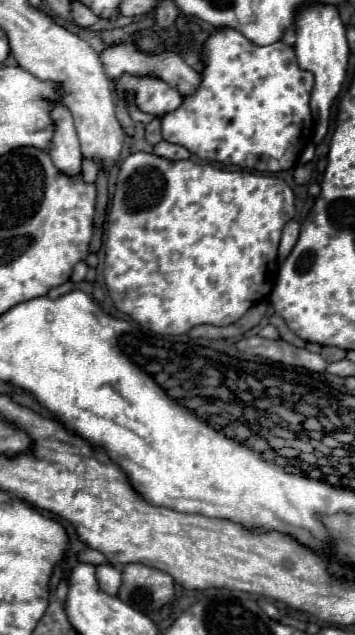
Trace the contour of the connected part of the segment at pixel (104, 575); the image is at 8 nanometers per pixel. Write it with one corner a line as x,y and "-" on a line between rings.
98,565
96,567
96,579
98,579
98,585
104,593
108,595
116,595
118,589
120,589
120,571
114,569
112,565

